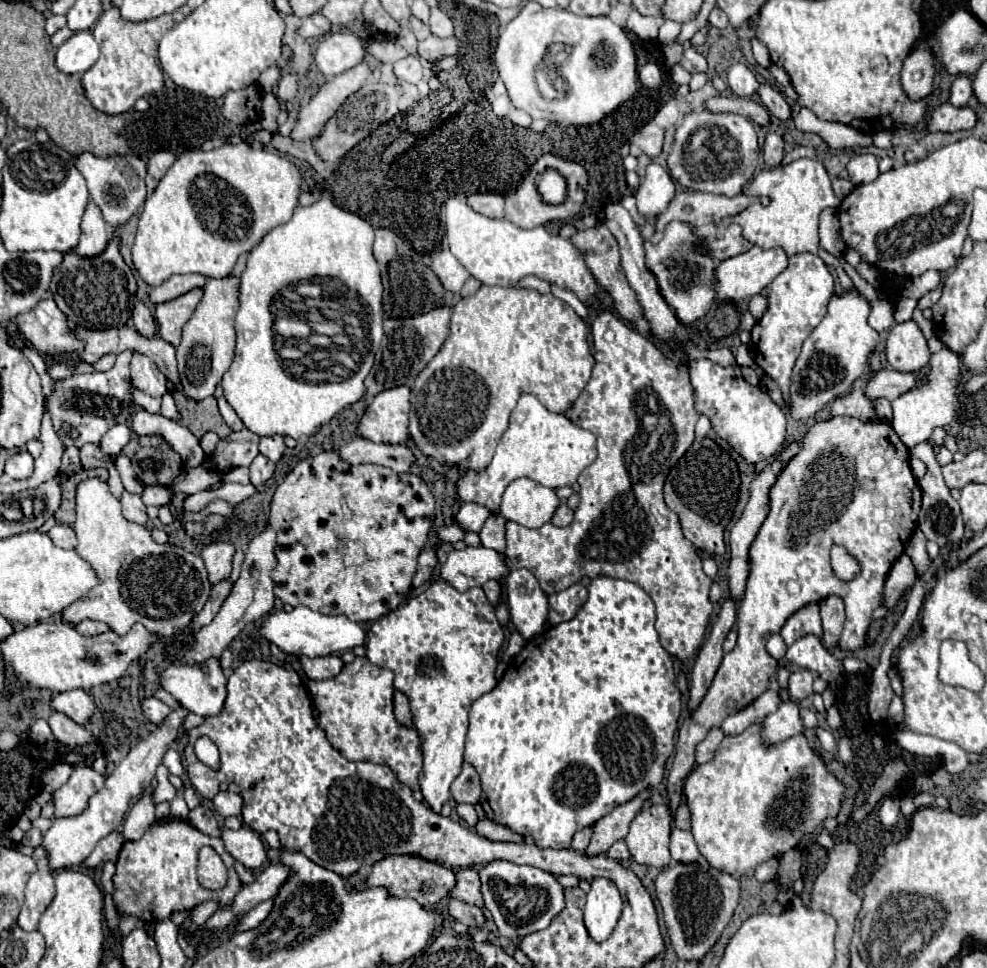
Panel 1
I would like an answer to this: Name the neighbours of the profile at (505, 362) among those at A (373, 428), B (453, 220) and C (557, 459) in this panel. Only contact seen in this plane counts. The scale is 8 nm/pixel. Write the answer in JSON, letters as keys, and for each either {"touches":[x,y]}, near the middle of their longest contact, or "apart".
{"A":{"touches":[408,414]},"B":{"touches":[498,285]},"C":{"touches":[509,423]}}

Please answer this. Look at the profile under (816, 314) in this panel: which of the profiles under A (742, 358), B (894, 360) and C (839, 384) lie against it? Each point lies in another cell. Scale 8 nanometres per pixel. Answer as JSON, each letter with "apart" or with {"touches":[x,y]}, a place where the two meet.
{"A":{"touches":[752,354]},"B":"apart","C":{"touches":[797,355]}}

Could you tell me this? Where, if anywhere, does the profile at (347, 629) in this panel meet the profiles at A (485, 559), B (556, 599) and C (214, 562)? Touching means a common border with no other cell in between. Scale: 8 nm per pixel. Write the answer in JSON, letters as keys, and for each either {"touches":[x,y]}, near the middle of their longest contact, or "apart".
{"A":"apart","B":"apart","C":"apart"}

